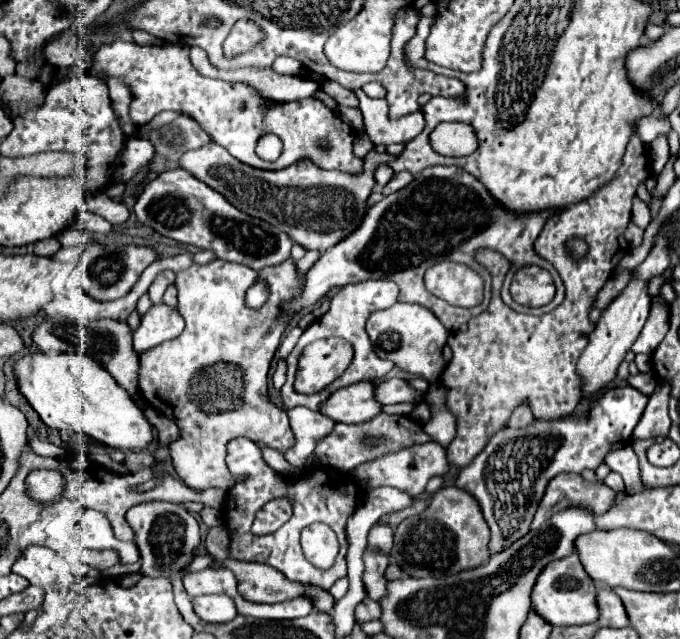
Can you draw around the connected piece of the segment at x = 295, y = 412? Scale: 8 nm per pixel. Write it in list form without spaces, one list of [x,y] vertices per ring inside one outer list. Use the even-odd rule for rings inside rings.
[[[304,406],[290,408],[288,418],[290,418],[290,428],[296,436],[296,444],[292,450],[286,452],[284,458],[296,468],[304,468],[304,460],[314,452],[318,440],[322,440],[324,436],[328,436],[328,432],[332,432],[334,422]]]

